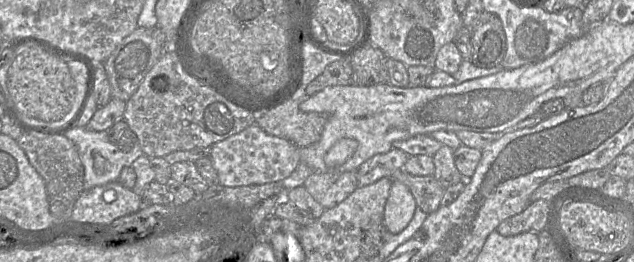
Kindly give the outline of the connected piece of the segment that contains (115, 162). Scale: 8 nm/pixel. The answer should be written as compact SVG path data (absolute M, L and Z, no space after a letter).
M76 126L69 130L65 136L77 147L84 168L84 190L118 181L121 170L131 166L138 157L144 154L138 140L131 151L120 150L117 145L110 141L107 131L90 131L85 127Z

